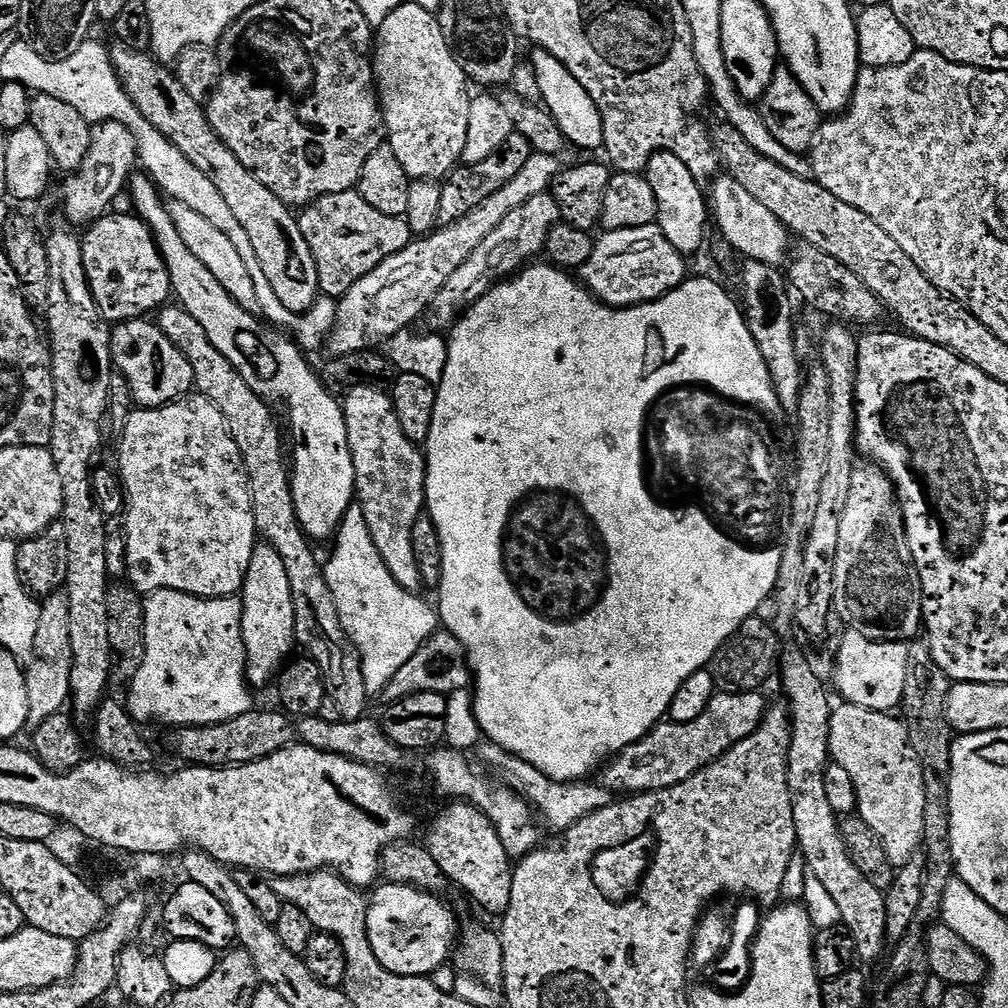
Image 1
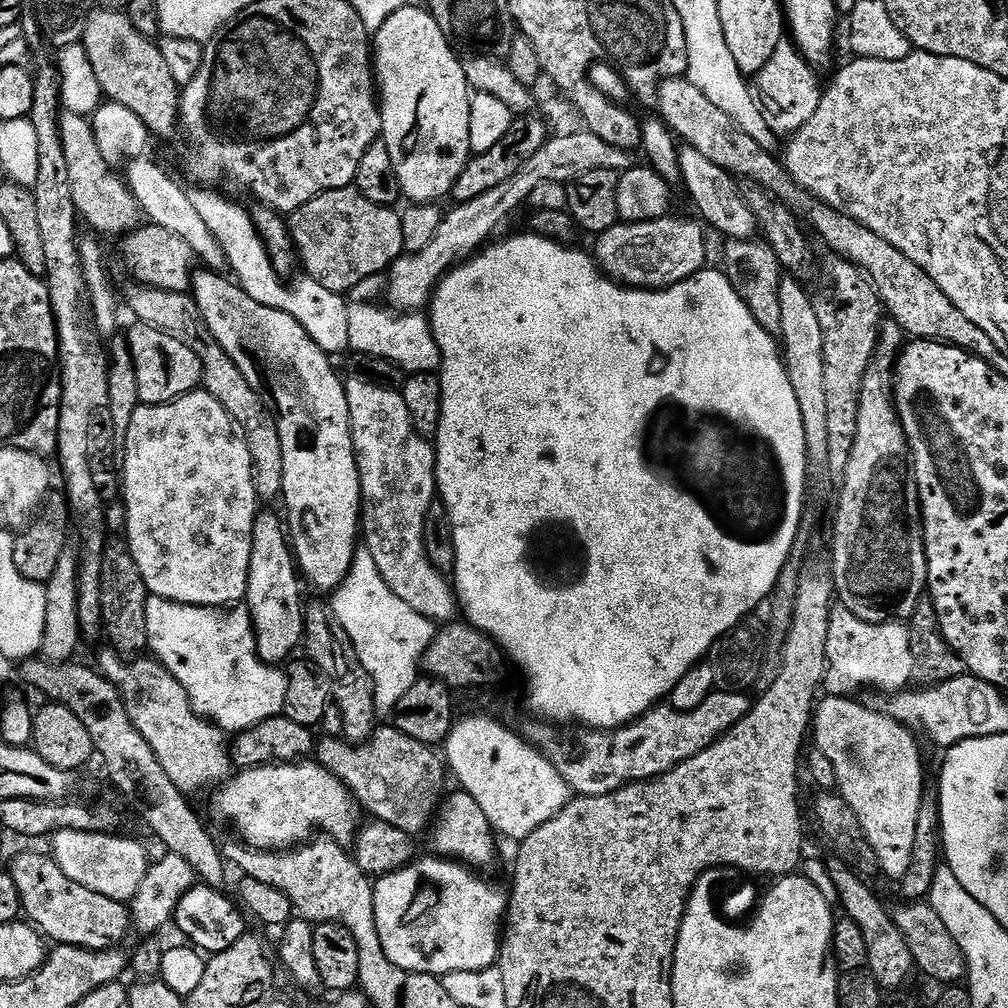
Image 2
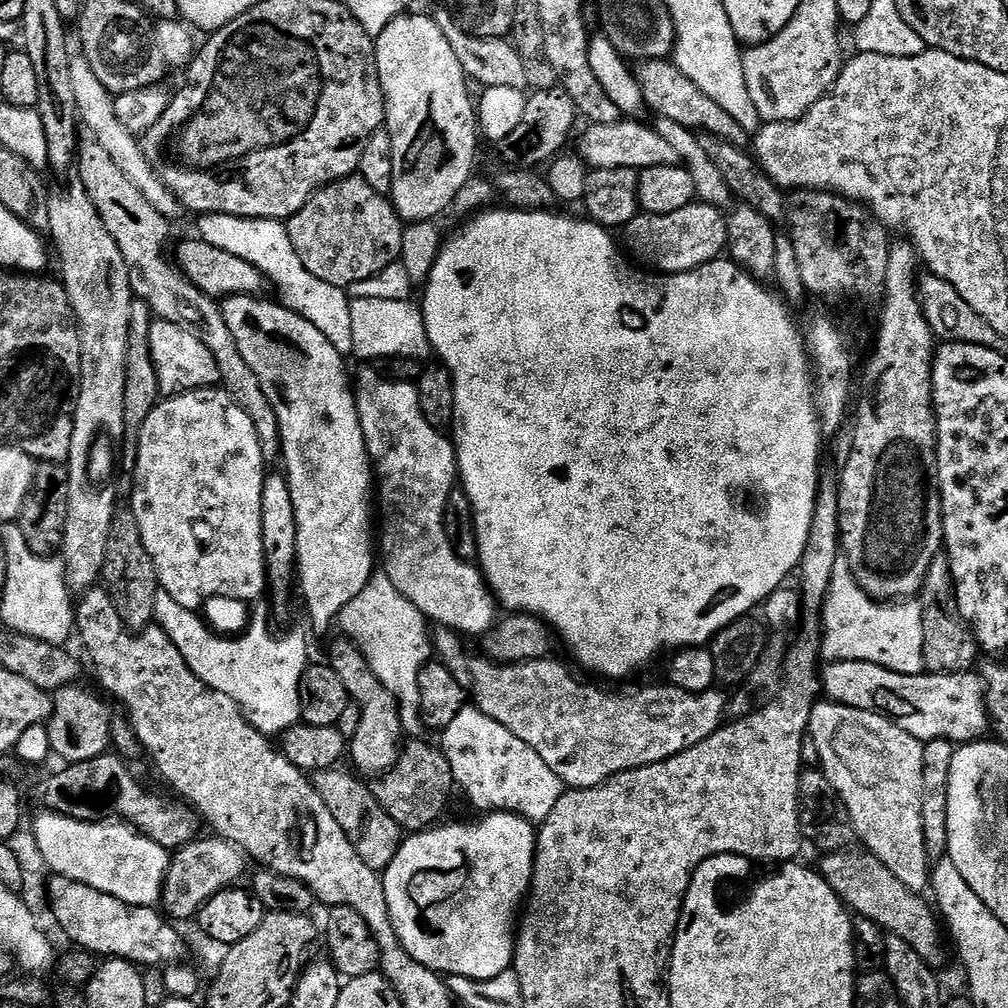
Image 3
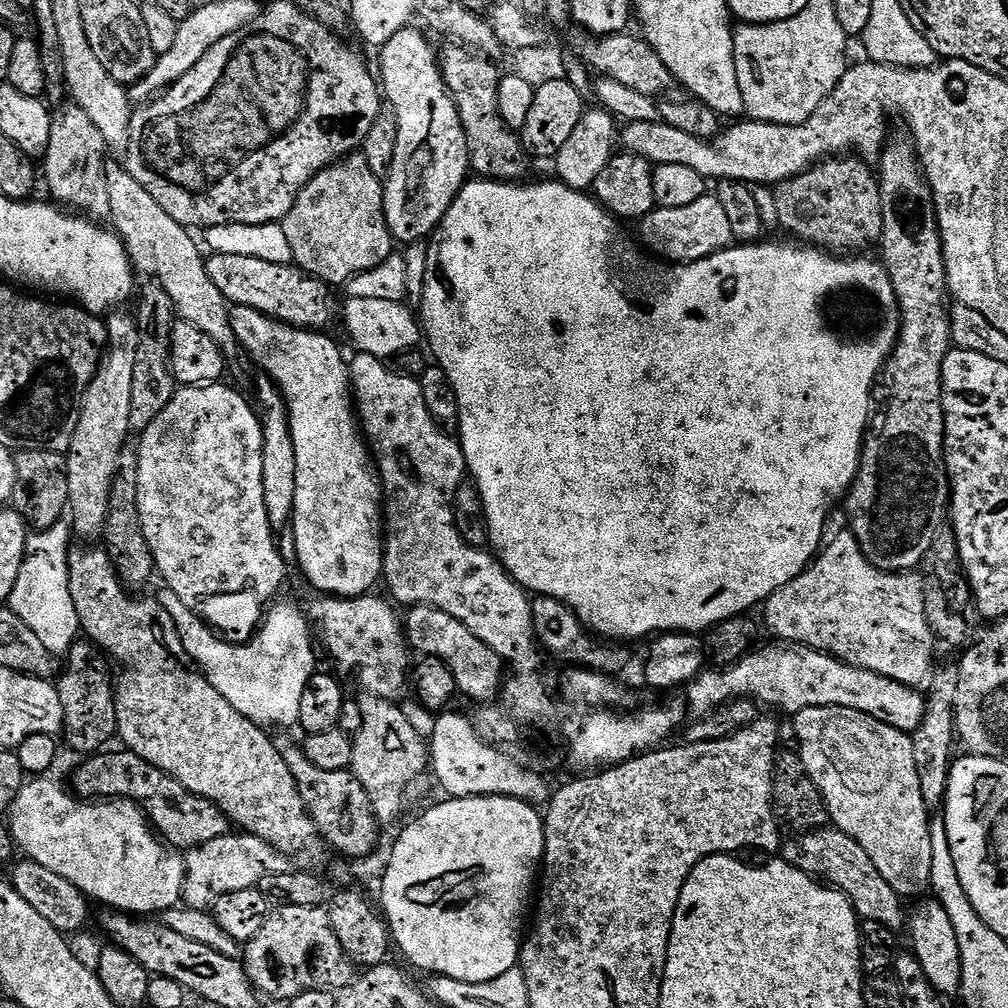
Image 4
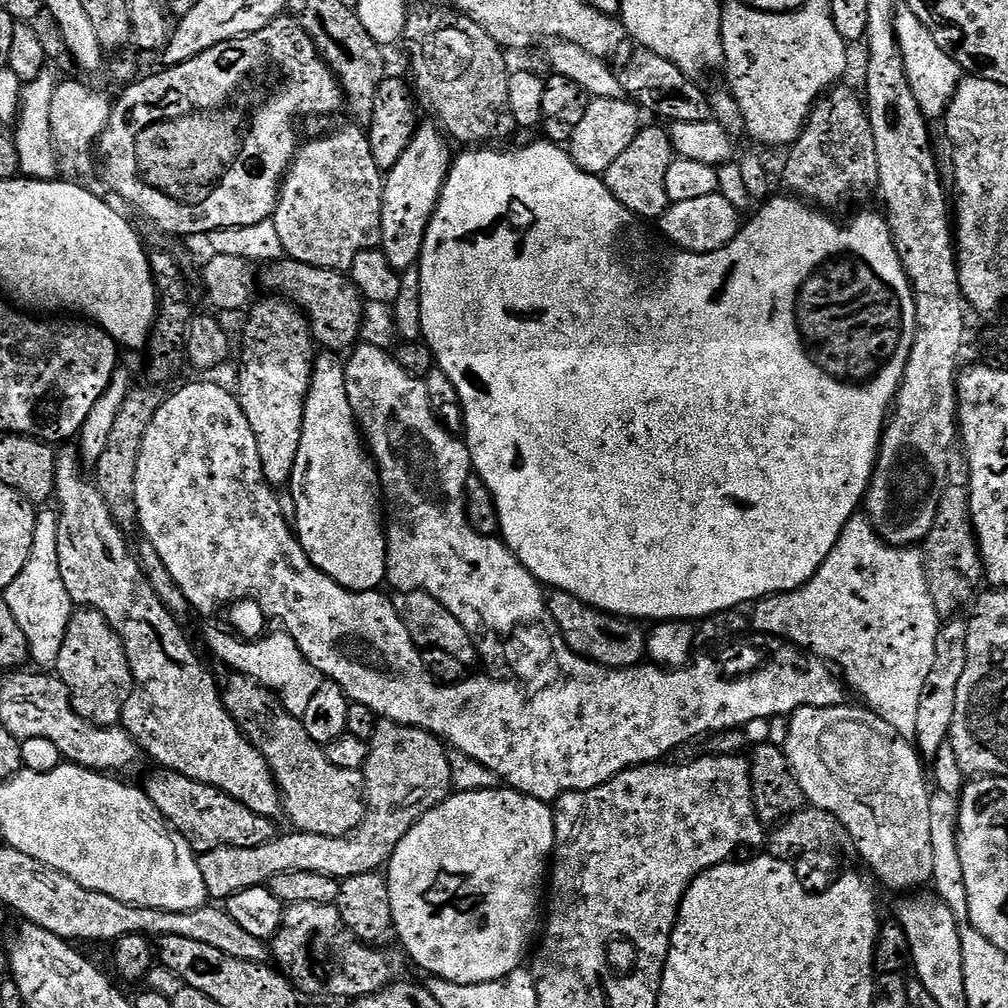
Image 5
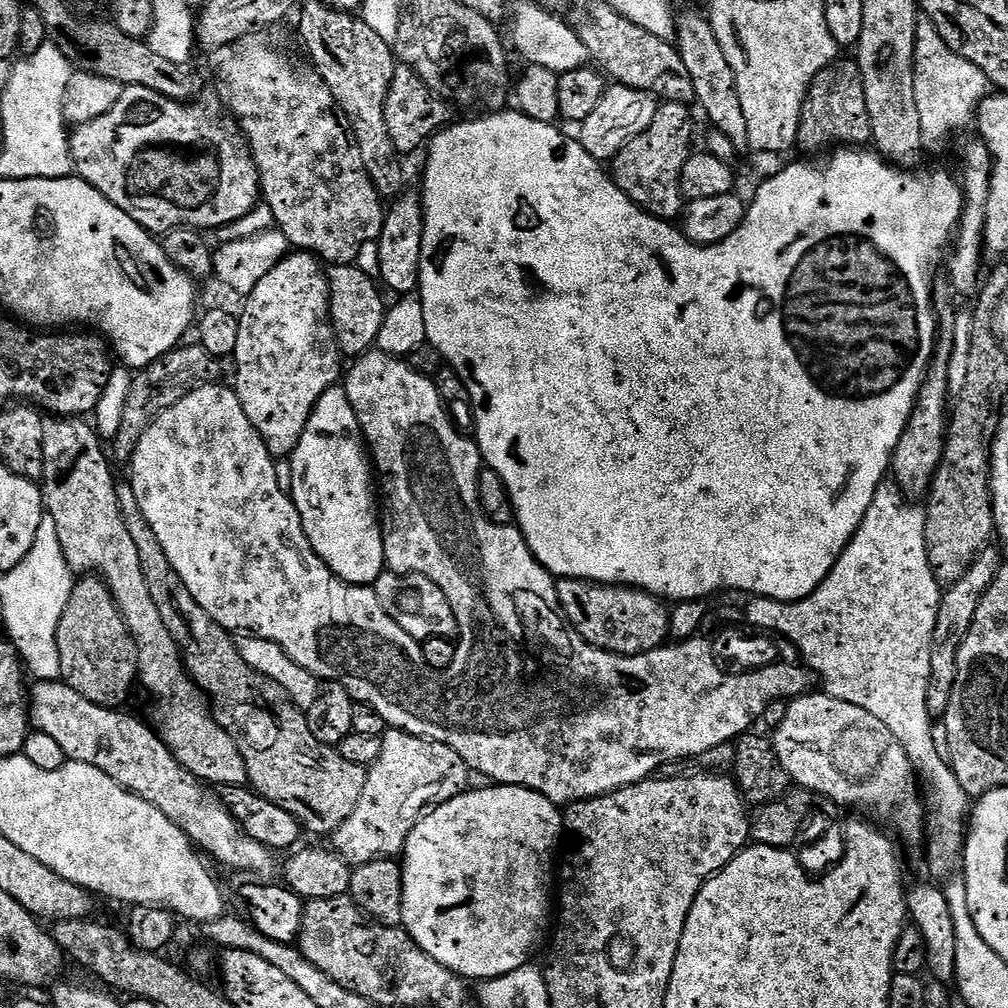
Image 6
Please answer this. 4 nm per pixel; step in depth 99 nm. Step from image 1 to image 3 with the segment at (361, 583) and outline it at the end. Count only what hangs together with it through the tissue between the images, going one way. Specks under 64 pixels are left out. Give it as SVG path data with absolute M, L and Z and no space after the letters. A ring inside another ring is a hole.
M382 570L373 571L372 577L366 582L366 586L362 590L360 594L352 602L347 604L342 611L340 611L338 617L339 623L344 623L344 632L343 635L348 638L354 638L354 643L357 648L359 648L361 654L364 655L366 658L366 662L368 663L368 669L371 670L372 673L378 678L378 682L382 682L382 686L386 686L386 690L388 691L389 695L396 700L398 709L400 712L400 719L402 721L402 728L405 733L409 737L412 738L420 738L425 735L426 729L424 723L420 721L420 707L418 706L418 674L422 670L422 666L427 664L429 660L433 659L434 656L434 644L433 641L430 639L430 632L428 636L428 627L430 627L429 621L425 619L424 615L419 612L418 607L414 606L414 604L410 601L407 601L406 598L402 596L398 592L397 587L393 585L392 582L387 578L386 574Z

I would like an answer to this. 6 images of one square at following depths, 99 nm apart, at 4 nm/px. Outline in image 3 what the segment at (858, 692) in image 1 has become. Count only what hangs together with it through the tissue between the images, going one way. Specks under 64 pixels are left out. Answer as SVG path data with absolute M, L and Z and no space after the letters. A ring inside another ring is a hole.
M838 562L832 570L828 592L824 595L823 616L824 637L819 637L818 648L825 661L870 662L891 672L911 676L919 676L925 671L919 599L873 600L853 580L848 565Z

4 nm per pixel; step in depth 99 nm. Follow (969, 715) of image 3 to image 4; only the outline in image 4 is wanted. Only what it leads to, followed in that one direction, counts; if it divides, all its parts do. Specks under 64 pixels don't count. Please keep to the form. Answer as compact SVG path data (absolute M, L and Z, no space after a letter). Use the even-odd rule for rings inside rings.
M773 639L771 643L761 652L753 650L731 666L721 667L721 672L701 672L686 688L692 716L703 718L734 698L747 697L764 706L769 704L772 708L781 708L789 714L807 708L858 710L909 734L924 721L926 696L923 691L894 682L877 672L847 664L836 656L829 656L827 652L819 652L805 644L778 639Z

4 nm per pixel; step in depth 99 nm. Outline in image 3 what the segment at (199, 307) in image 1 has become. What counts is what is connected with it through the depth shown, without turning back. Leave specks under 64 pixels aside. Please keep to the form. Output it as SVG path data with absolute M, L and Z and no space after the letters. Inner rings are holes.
M225 296L220 304L220 313L222 318L226 318L226 326L230 326L230 334L234 334L234 342L238 346L238 351L241 352L246 366L250 366L250 370L254 370L266 398L270 398L270 406L274 406L274 414L278 414L280 450L282 461L284 460L282 472L283 475L288 477L290 498L294 498L294 518L298 526L298 546L296 547L298 592L304 595L304 604L308 607L308 620L312 623L313 630L318 635L324 636L327 634L332 620L334 624L340 611L362 592L374 571L374 565L372 565L374 532L373 529L372 532L368 529L368 491L371 493L374 488L374 469L372 459L368 457L368 451L366 450L366 442L362 434L362 422L358 418L356 394L350 387L350 376L348 380L348 372L344 369L345 357L338 350L334 350L330 338L326 338L326 334L322 334L322 330L318 330L318 326L314 326L314 322L306 322L306 318L294 314L288 308L285 308L283 303L275 302L276 304L271 304L270 301L264 299L260 296Z

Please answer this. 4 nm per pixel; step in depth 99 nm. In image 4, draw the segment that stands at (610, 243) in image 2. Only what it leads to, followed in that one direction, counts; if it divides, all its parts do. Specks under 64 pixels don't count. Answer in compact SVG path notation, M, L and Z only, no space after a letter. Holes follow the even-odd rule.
M712 194L698 198L698 202L690 202L690 206L677 208L657 206L652 209L649 216L639 221L638 228L645 246L649 248L645 249L649 253L677 264L692 264L695 260L704 260L716 252L723 252L733 243L726 210L722 210L722 202L718 202Z

